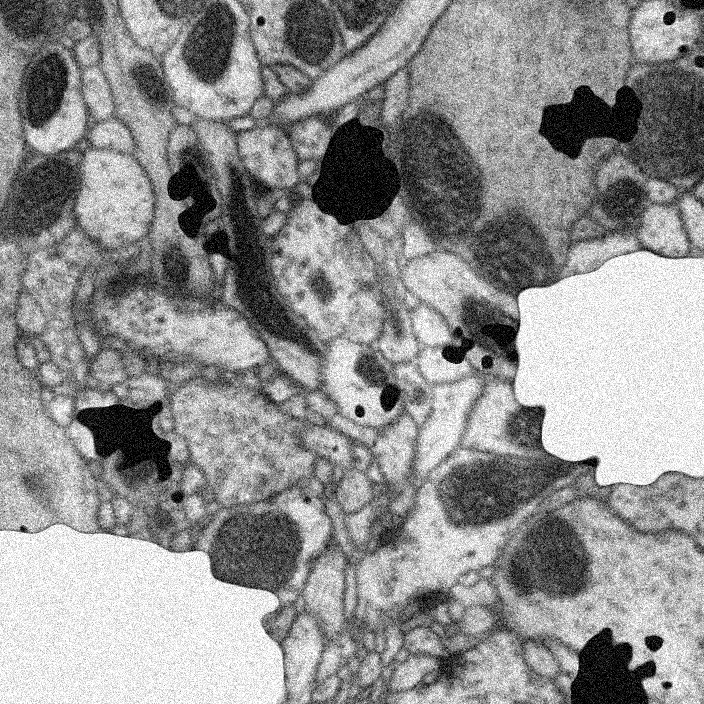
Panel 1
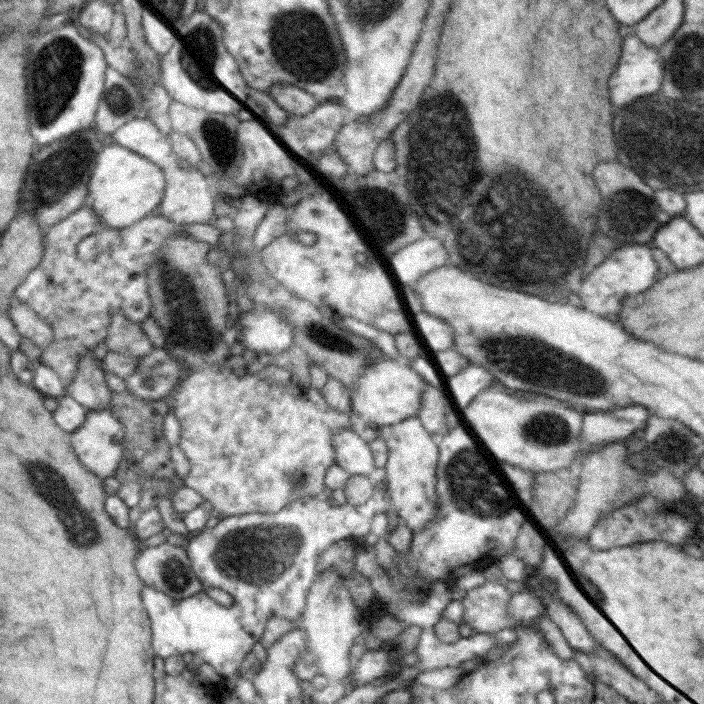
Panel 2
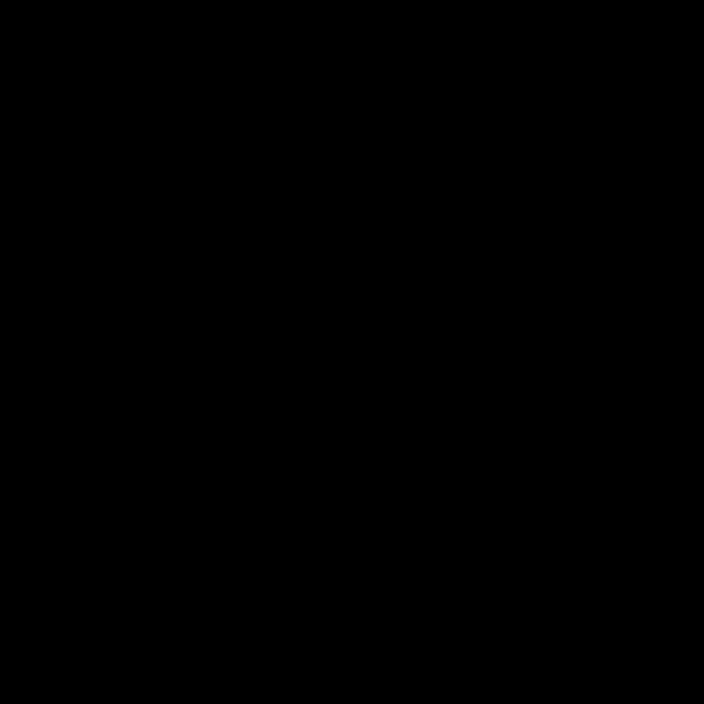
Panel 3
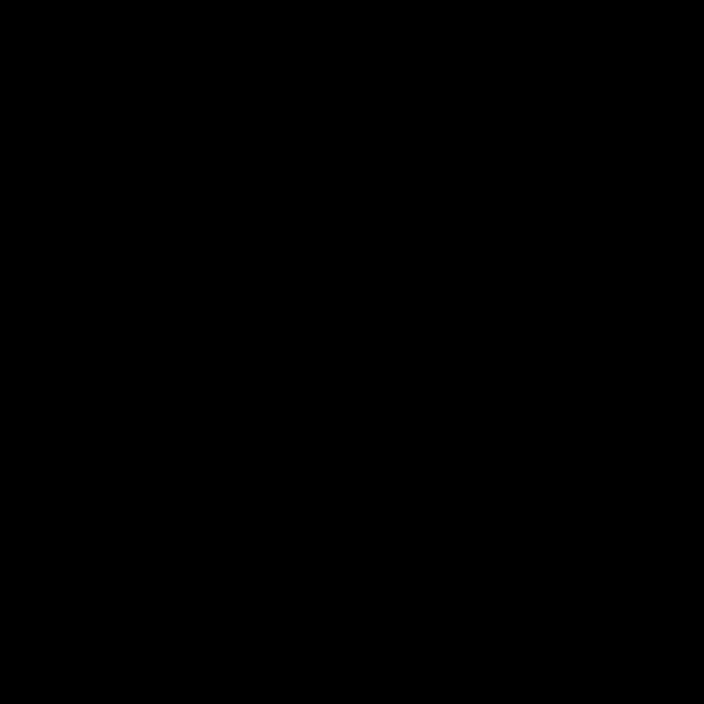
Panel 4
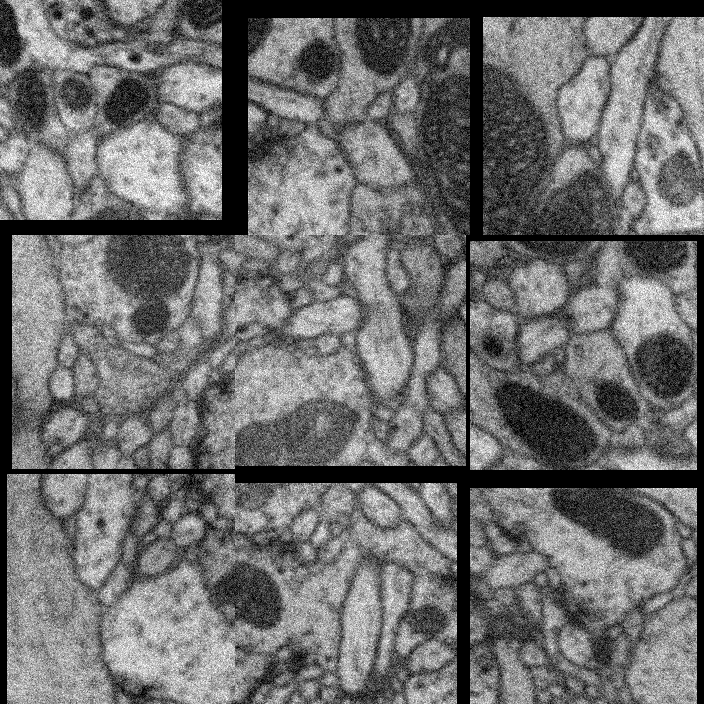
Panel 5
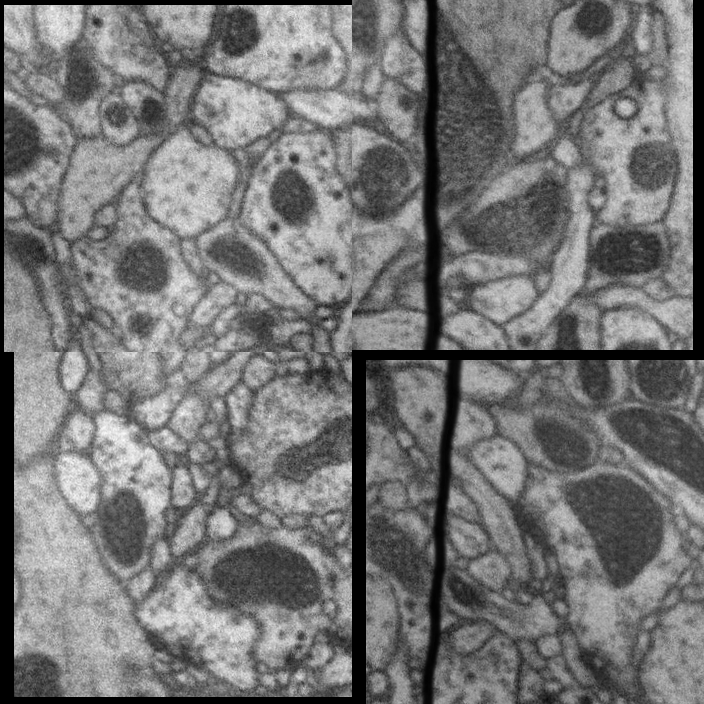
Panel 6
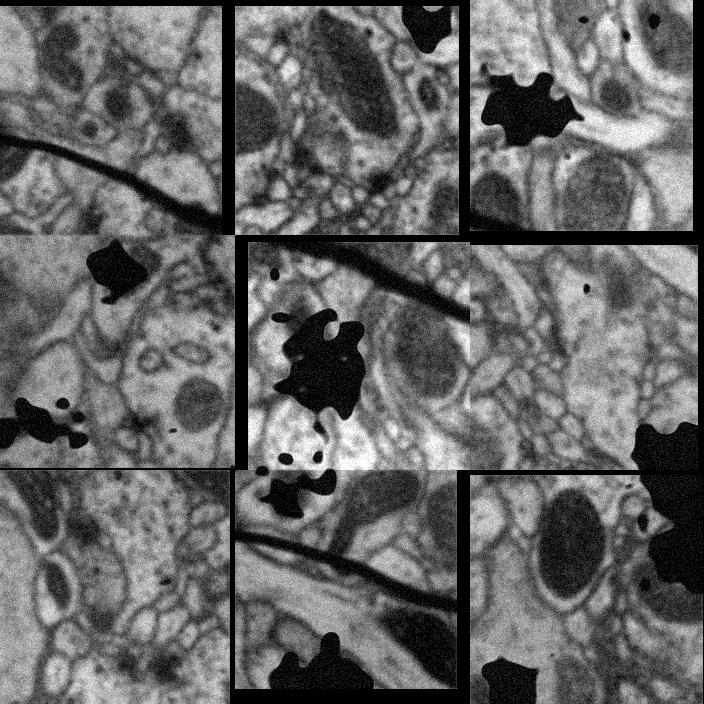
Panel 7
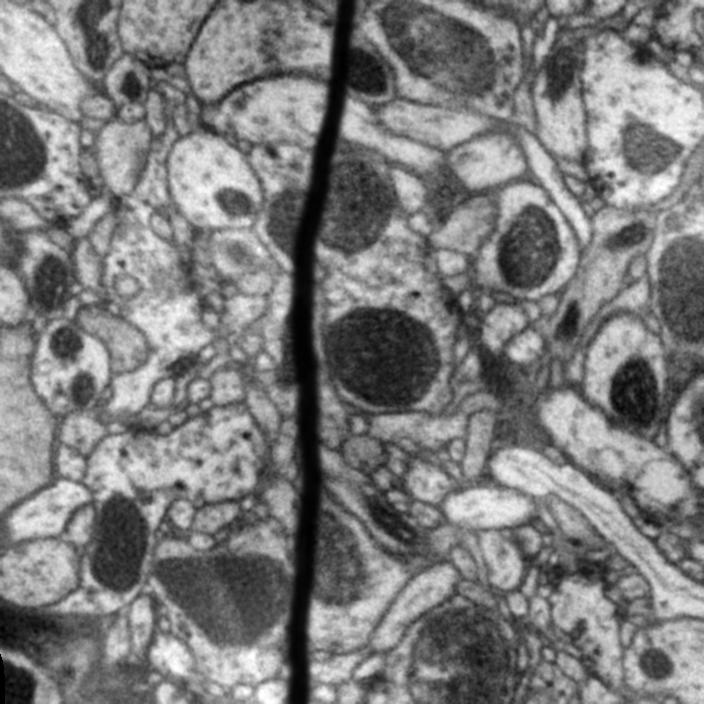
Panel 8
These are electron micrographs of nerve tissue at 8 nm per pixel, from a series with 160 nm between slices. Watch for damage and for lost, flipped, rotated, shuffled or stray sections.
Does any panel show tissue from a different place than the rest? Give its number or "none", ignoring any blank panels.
none

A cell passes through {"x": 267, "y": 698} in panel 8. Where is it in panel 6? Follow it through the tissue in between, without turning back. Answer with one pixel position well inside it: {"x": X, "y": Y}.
{"x": 344, "y": 669}

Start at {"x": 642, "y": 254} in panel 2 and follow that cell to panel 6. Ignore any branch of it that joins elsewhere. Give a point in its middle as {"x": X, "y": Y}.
{"x": 501, "y": 301}

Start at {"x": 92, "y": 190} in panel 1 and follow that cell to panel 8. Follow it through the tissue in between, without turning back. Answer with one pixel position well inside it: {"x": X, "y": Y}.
{"x": 213, "y": 184}

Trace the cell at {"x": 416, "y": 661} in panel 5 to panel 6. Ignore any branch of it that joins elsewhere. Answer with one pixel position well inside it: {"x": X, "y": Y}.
{"x": 470, "y": 638}

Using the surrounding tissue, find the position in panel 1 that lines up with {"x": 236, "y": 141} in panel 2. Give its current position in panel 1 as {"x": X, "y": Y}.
{"x": 240, "y": 153}

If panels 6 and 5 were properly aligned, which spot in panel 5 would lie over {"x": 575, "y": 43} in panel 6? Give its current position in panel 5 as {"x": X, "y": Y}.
{"x": 596, "y": 42}

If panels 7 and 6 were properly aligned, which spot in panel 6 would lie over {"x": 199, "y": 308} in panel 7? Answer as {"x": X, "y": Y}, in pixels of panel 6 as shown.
{"x": 652, "y": 63}

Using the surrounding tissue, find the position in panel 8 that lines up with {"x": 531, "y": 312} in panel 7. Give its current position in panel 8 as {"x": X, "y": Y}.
{"x": 519, "y": 541}

